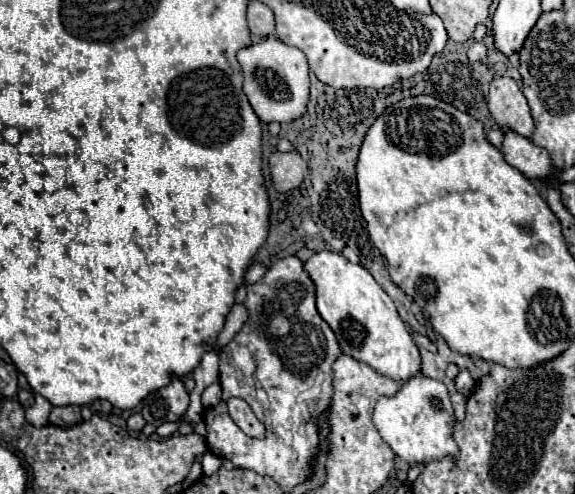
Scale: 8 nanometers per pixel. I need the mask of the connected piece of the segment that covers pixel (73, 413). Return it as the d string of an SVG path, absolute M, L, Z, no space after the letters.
M54 407L50 413L50 423L58 427L72 427L80 419L80 407Z

